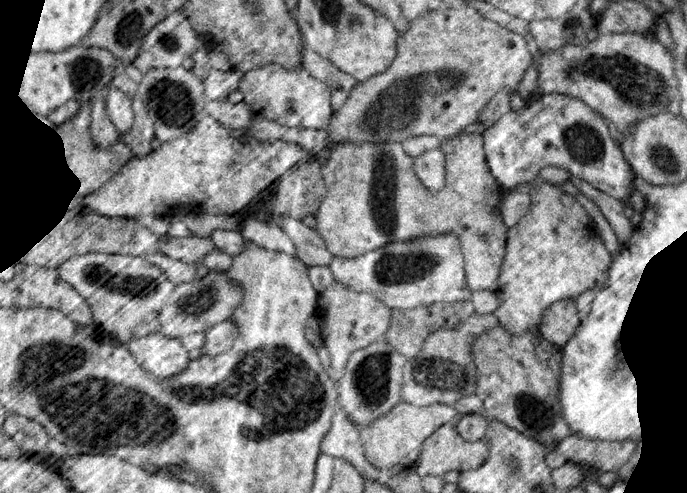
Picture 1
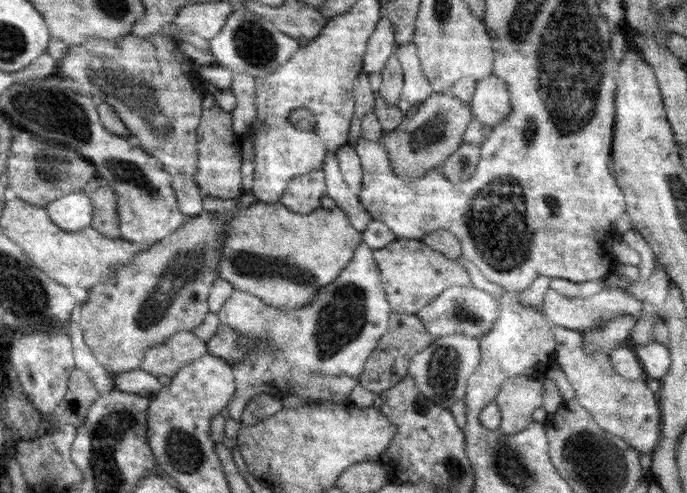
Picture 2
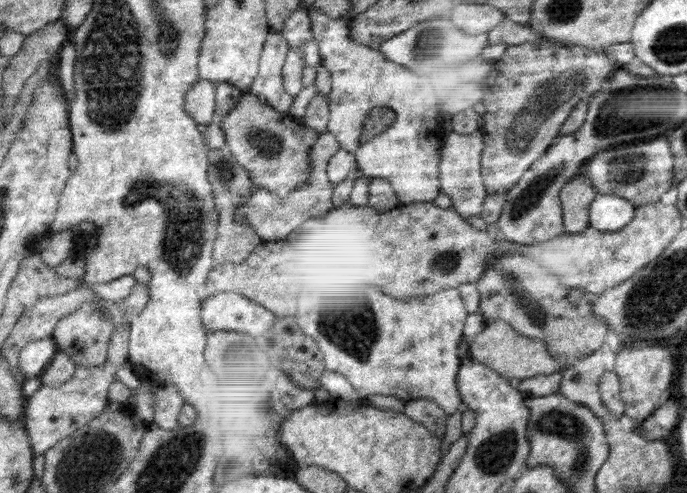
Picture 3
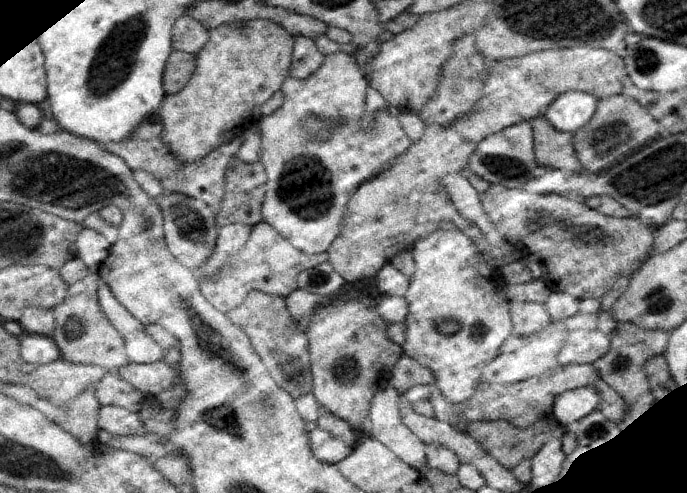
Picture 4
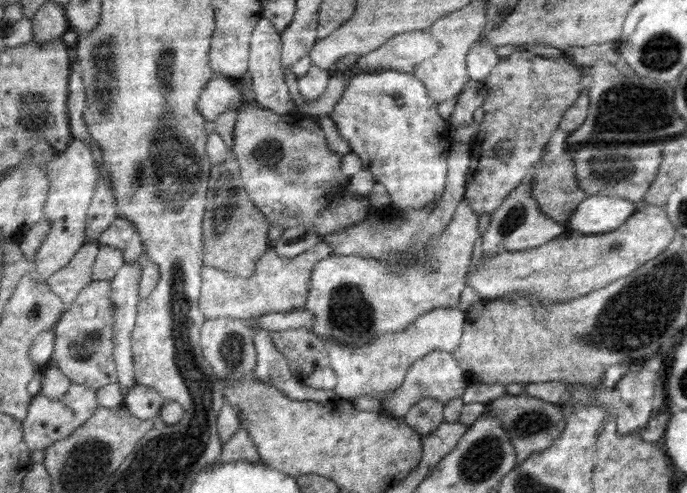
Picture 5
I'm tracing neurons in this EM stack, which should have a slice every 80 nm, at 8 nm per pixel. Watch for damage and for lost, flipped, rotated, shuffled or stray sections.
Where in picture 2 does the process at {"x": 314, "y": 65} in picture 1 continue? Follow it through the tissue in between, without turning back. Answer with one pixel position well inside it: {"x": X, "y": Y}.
{"x": 190, "y": 198}

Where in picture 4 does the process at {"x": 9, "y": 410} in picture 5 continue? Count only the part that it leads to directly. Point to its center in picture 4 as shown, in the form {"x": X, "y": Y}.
{"x": 60, "y": 381}

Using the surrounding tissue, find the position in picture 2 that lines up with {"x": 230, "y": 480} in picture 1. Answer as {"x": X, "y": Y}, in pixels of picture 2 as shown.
{"x": 599, "y": 202}

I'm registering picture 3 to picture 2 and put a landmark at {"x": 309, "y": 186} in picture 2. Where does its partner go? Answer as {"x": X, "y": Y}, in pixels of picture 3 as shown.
{"x": 377, "y": 186}

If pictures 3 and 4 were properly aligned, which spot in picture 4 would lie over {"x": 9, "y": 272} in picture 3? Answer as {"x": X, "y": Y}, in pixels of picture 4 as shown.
{"x": 65, "y": 432}

